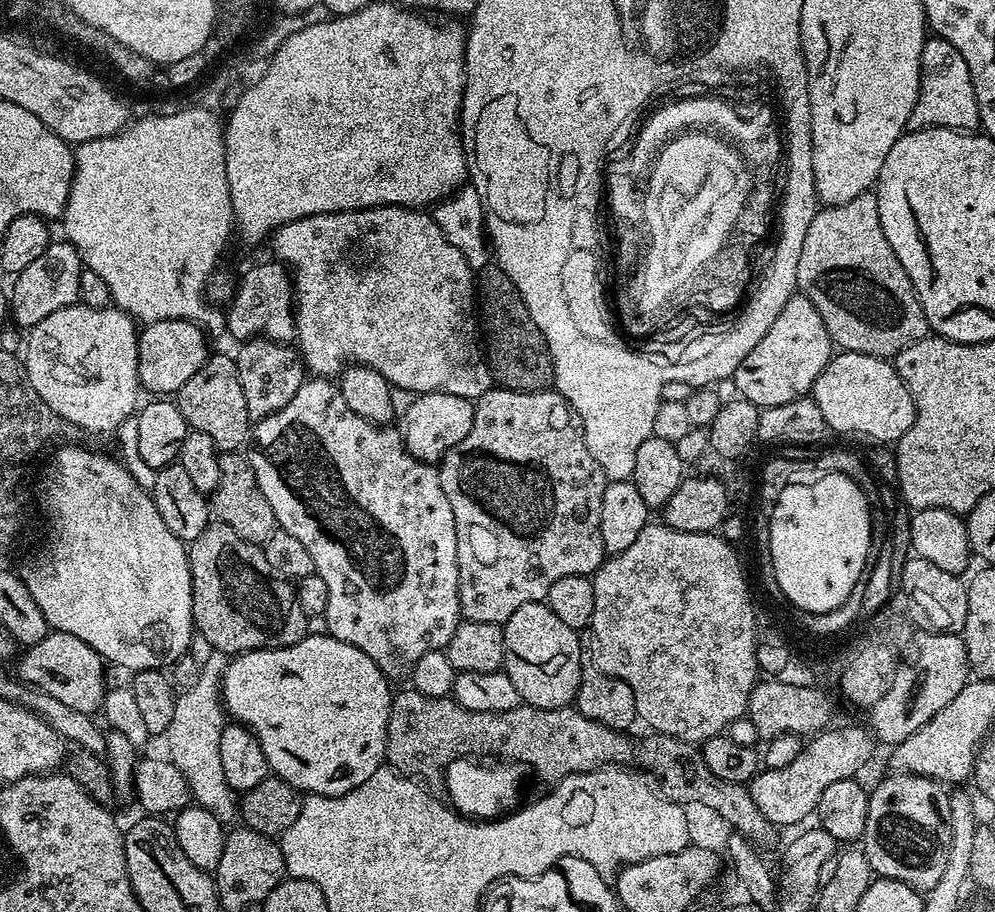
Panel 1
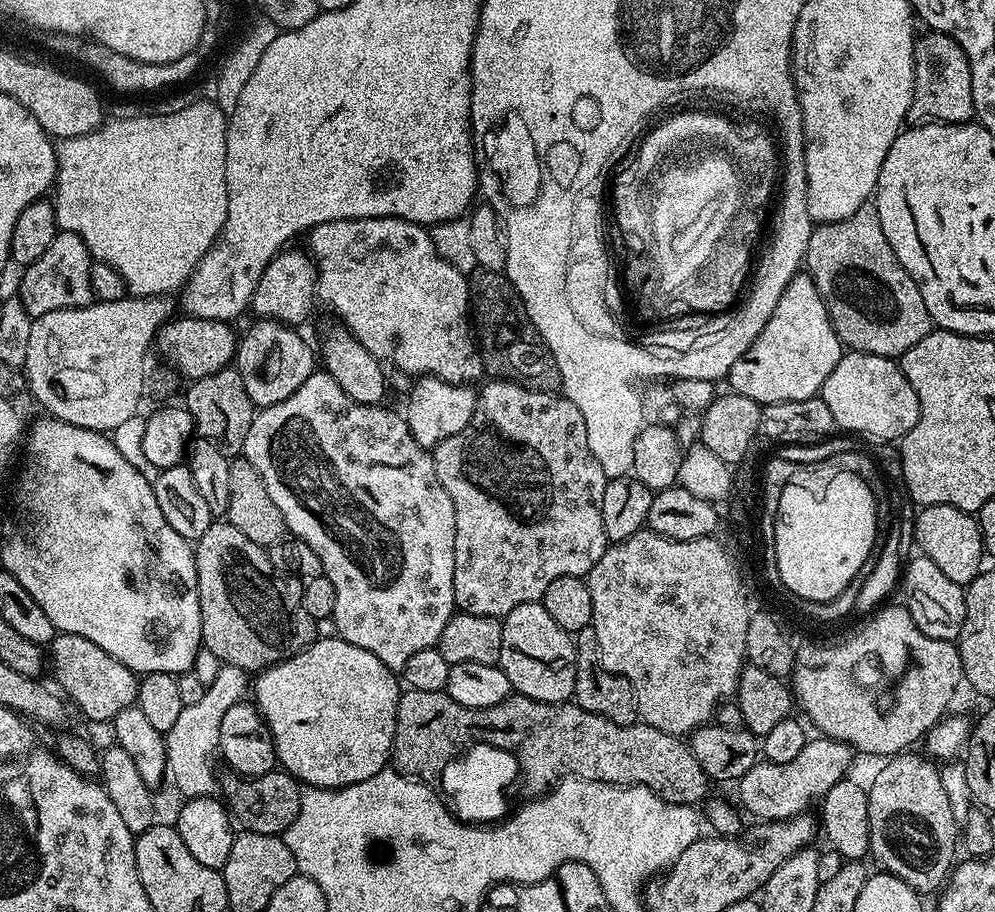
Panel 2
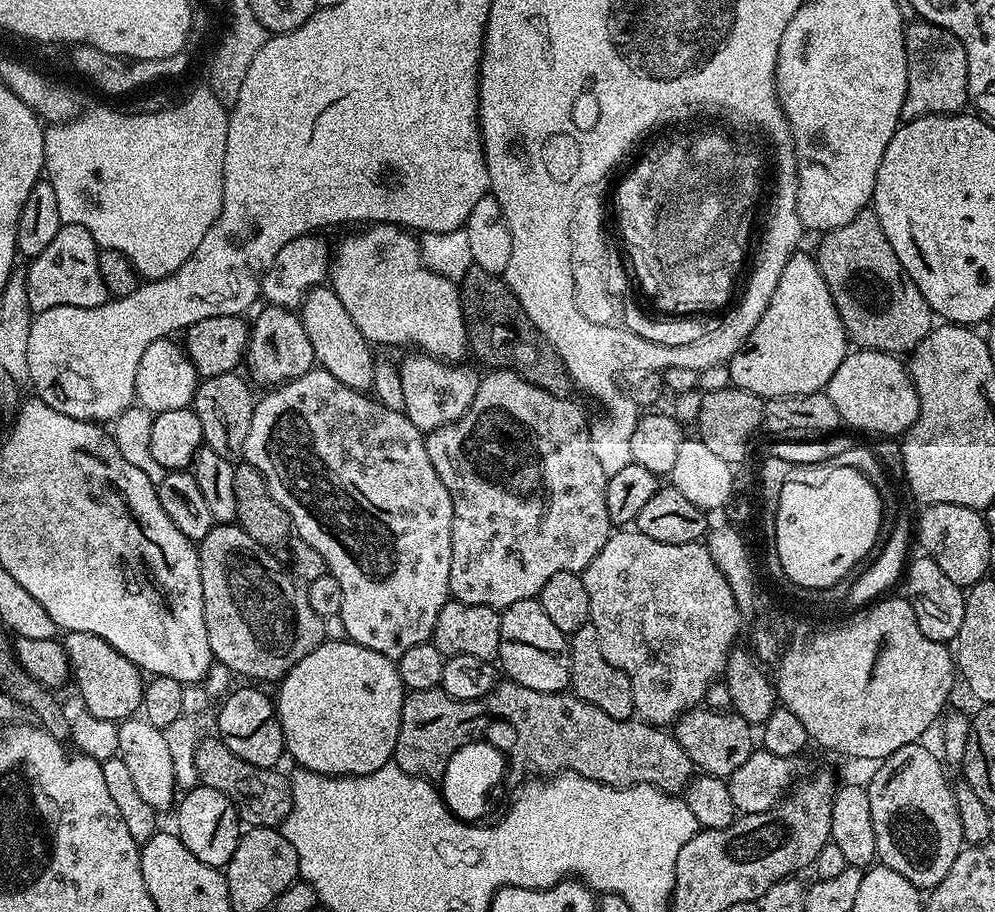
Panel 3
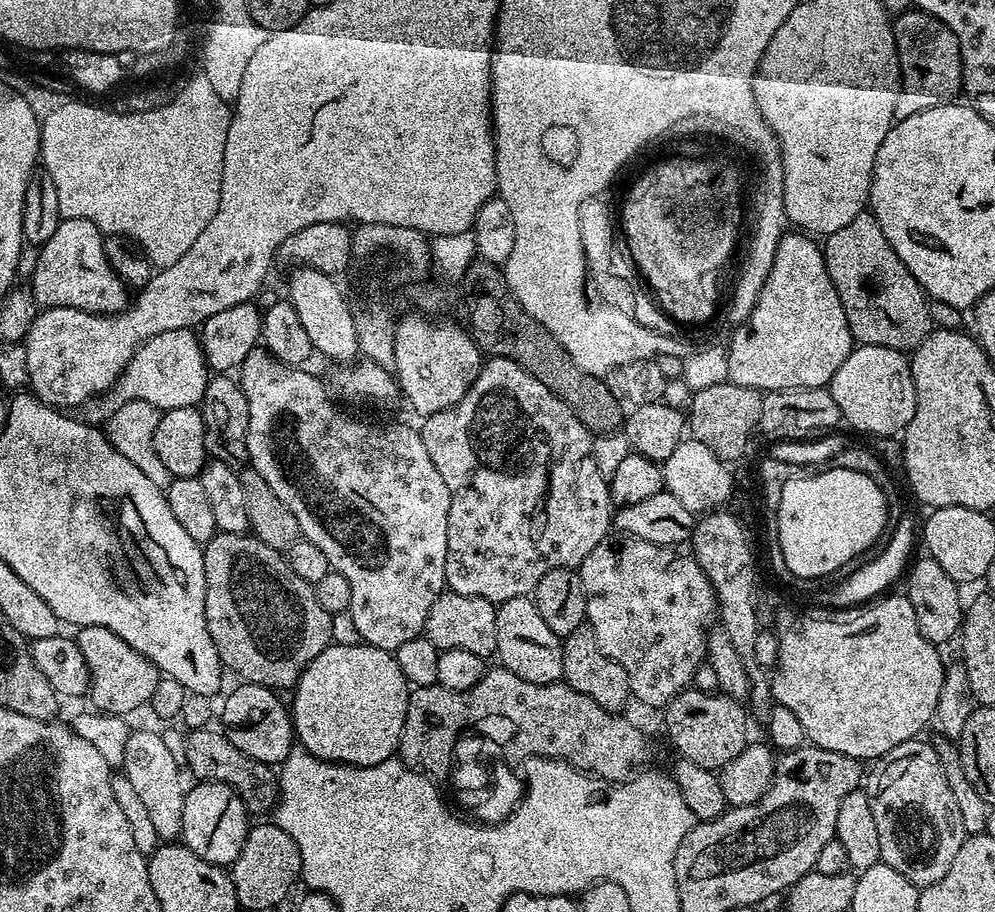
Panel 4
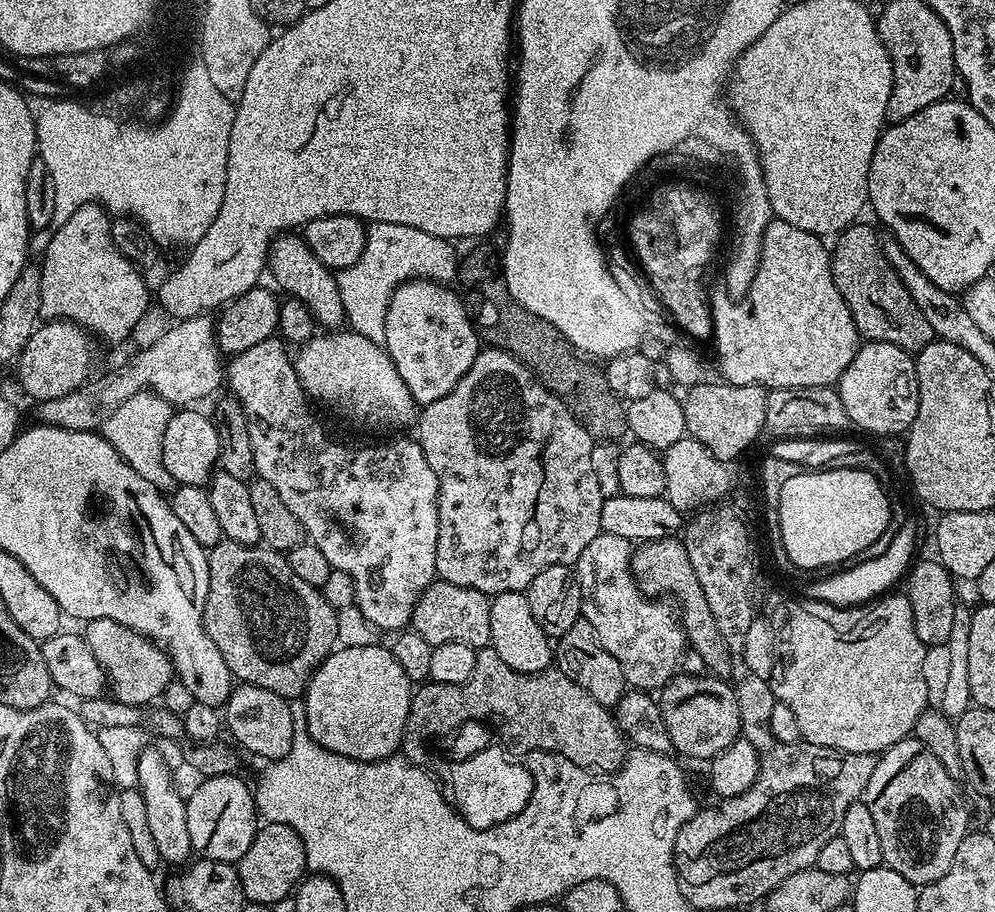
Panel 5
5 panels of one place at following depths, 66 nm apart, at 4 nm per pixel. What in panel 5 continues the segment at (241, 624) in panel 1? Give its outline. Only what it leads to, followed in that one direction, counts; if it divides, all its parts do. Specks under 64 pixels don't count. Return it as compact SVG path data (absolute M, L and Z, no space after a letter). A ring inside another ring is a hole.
M222 539L207 549L207 553L208 593L204 603L204 629L210 638L214 638L214 646L218 646L222 658L226 658L226 666L233 677L245 684L274 690L274 694L289 702L303 697L316 667L337 647L336 635L340 632L337 609L329 606L319 588L302 582L302 578L290 570L287 555L275 548Z

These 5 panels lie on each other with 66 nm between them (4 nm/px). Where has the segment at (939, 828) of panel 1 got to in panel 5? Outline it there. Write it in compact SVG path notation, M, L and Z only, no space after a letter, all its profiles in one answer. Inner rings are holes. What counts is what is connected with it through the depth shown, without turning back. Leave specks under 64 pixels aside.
M915 738L898 742L883 752L862 799L870 806L870 814L874 814L887 867L917 886L934 882L950 870L950 862L958 854L958 842L970 831L968 808L960 787L946 766Z

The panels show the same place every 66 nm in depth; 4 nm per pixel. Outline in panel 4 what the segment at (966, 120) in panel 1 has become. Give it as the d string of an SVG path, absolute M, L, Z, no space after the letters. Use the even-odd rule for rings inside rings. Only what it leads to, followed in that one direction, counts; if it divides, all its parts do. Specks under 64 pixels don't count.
M911 11L892 20L892 33L900 63L896 120L910 118L910 114L918 114L918 110L930 110L934 106L955 101L961 95L964 83L962 54L956 35L929 12Z

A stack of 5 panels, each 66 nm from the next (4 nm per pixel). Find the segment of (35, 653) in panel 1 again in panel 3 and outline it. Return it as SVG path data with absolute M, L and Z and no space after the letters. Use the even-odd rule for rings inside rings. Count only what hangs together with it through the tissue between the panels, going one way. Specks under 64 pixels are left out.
M69 632L62 643L72 667L71 679L76 680L75 691L85 699L85 708L96 718L119 722L135 717L144 702L145 673L130 662L126 654L118 654L110 642L98 638L98 634Z

